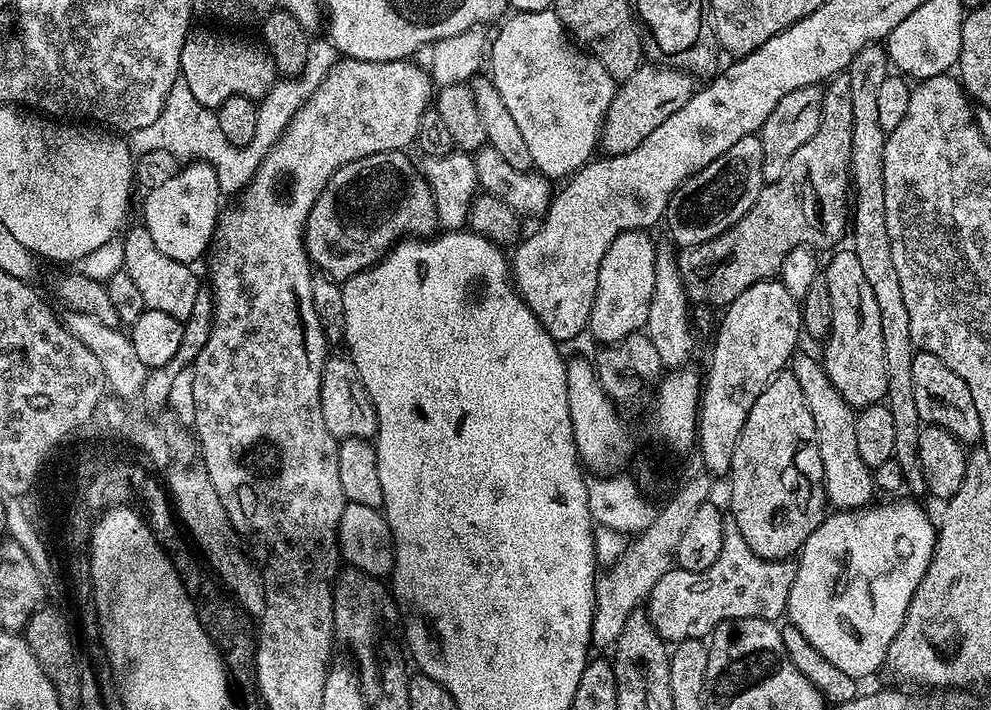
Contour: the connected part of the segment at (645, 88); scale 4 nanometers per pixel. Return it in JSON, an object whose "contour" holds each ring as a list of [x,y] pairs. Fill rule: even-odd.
{"contour":[[[644,62],[630,78],[619,81],[610,110],[606,110],[604,124],[600,127],[599,147],[607,155],[617,156],[642,146],[642,138],[647,138],[653,130],[658,130],[674,110],[682,110],[690,102],[694,91],[693,77],[689,73],[661,66],[655,62]]]}

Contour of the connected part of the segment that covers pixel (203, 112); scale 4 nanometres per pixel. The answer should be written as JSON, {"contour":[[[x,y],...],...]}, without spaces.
{"contour":[[[183,78],[170,86],[170,94],[166,98],[166,106],[150,126],[142,126],[142,130],[131,133],[130,147],[136,156],[146,154],[150,150],[170,150],[181,162],[203,162],[214,170],[218,178],[219,191],[239,193],[252,180],[252,175],[266,158],[267,152],[260,152],[260,144],[249,142],[244,148],[235,148],[222,134],[222,126],[218,126],[218,118],[213,109],[202,106],[198,98],[194,98],[190,86],[186,86]]]}

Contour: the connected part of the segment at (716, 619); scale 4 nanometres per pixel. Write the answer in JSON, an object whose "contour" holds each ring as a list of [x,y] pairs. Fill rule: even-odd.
{"contour":[[[728,518],[724,521],[724,533],[722,534],[722,554],[718,554],[718,562],[714,562],[714,566],[710,566],[710,570],[702,570],[701,572],[691,572],[690,570],[682,570],[678,566],[674,566],[666,574],[662,574],[662,578],[658,578],[658,582],[654,586],[654,590],[649,594],[646,601],[646,611],[650,622],[654,626],[654,630],[666,642],[673,645],[681,644],[684,640],[704,640],[711,637],[712,631],[716,629],[722,622],[727,620],[741,620],[742,618],[762,618],[763,620],[779,621],[781,617],[788,611],[788,599],[790,598],[790,586],[794,586],[794,578],[796,577],[796,560],[789,558],[787,560],[767,560],[758,554],[754,554],[754,550],[750,550],[750,546],[746,546],[746,538],[742,538],[742,530],[738,530],[736,523]]]}

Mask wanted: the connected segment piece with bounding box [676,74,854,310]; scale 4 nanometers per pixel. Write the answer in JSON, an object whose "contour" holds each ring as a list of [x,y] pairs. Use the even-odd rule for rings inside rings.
{"contour":[[[841,74],[827,81],[818,130],[814,130],[814,138],[810,138],[810,142],[798,146],[794,158],[790,158],[790,166],[786,166],[786,174],[782,174],[780,180],[765,183],[754,206],[750,206],[750,210],[746,210],[746,214],[742,214],[742,218],[738,218],[738,222],[730,226],[730,230],[718,234],[718,238],[710,238],[710,242],[679,249],[676,265],[693,305],[709,304],[712,308],[723,310],[730,302],[734,302],[734,298],[738,298],[738,294],[742,294],[742,290],[754,286],[754,282],[773,279],[790,250],[832,250],[839,245],[836,243],[843,236],[845,239],[850,228],[850,150],[853,130],[854,109],[850,103],[850,78]]]}

